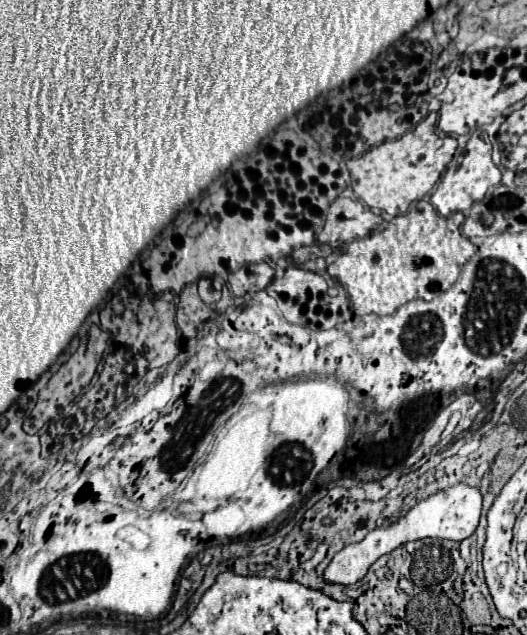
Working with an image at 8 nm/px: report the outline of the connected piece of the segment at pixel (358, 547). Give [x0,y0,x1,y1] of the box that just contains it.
[324,483,482,585]

